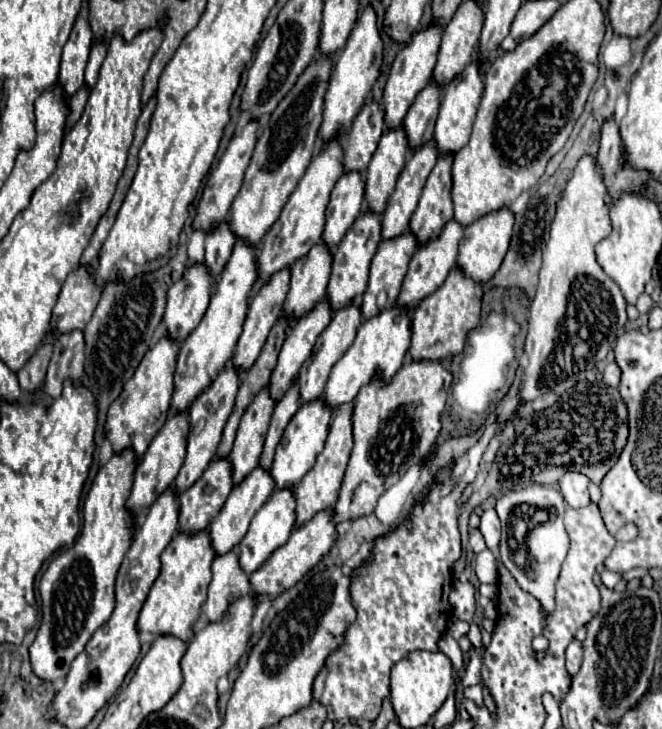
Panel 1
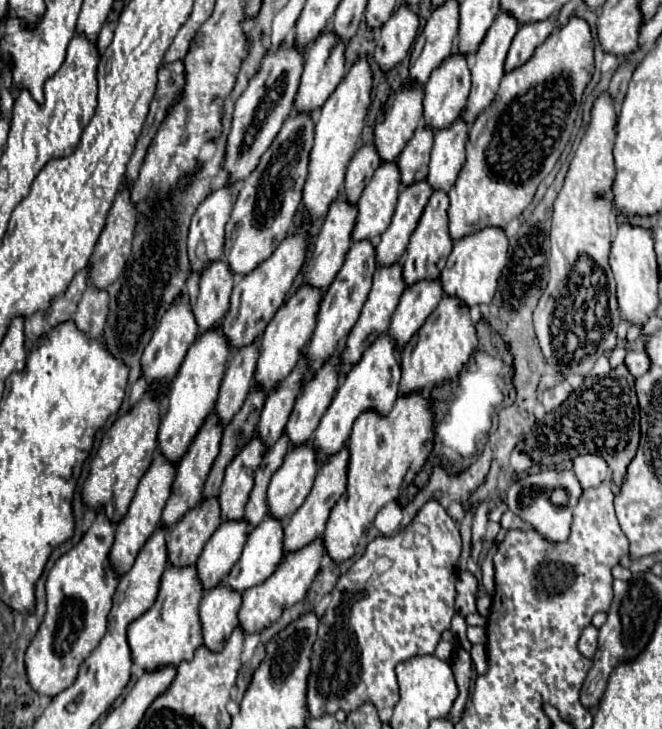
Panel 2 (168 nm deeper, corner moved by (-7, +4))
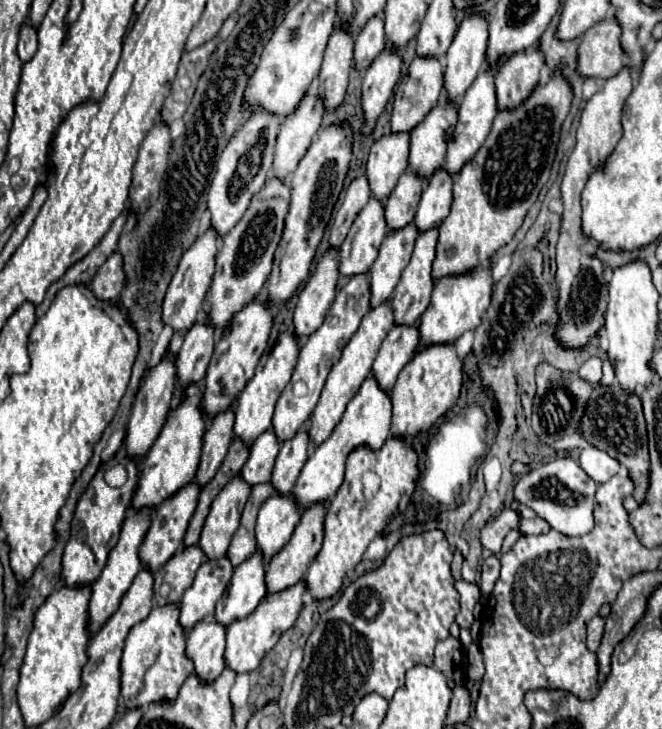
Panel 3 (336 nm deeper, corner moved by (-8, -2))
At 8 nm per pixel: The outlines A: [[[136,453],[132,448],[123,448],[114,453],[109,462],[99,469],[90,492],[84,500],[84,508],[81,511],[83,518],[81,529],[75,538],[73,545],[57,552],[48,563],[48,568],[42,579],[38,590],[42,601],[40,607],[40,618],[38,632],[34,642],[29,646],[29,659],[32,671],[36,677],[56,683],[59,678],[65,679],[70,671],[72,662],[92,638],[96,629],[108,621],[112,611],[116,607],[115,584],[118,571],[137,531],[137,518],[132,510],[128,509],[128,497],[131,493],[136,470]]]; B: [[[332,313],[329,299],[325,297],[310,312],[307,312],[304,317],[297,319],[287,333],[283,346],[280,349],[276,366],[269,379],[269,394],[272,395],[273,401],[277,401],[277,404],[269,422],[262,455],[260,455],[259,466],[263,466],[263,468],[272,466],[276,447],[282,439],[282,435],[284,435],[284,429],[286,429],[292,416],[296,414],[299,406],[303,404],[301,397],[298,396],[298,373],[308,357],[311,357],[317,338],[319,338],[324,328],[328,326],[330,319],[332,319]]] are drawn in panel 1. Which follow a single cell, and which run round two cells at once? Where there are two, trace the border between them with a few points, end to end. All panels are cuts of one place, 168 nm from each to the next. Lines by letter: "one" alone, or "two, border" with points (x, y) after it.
A: one
B: two, border (296, 378), (287, 390), (277, 401)

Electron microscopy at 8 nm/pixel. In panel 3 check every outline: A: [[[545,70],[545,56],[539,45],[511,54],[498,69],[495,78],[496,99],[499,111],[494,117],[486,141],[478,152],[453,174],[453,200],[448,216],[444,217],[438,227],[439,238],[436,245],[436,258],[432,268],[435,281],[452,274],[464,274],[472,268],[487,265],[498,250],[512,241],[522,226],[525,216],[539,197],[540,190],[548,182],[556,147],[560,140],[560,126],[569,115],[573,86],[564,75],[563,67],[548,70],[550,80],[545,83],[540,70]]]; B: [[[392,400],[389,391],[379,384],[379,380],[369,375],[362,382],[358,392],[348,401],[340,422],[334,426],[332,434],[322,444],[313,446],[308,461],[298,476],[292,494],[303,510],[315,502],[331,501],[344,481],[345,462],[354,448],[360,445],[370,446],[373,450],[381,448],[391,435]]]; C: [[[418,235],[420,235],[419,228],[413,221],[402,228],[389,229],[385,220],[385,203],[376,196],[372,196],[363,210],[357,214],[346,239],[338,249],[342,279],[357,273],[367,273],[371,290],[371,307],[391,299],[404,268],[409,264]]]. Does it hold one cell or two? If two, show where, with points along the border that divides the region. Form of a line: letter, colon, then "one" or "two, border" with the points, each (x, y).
A: two, border (542, 80), (519, 103), (511, 107), (499, 109)
B: one
C: two, border (389, 229), (385, 233), (377, 250), (377, 255), (367, 272)

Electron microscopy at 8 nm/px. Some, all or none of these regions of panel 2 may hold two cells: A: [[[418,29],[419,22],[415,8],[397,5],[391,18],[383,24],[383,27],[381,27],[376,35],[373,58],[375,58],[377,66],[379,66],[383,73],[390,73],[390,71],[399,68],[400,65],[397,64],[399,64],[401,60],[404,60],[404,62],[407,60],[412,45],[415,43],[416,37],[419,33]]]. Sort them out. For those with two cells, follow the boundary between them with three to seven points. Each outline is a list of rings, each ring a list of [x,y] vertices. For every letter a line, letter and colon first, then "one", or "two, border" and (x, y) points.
A: one

